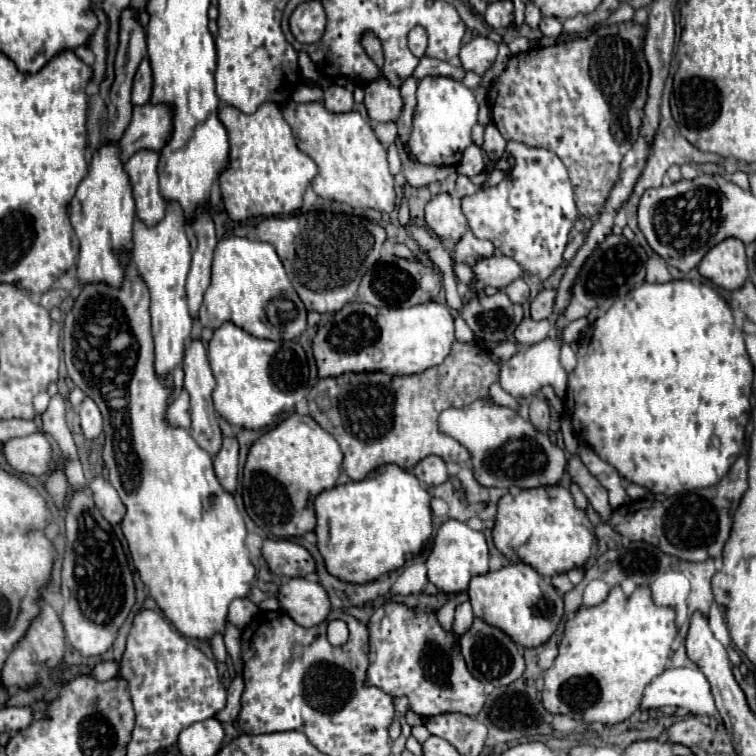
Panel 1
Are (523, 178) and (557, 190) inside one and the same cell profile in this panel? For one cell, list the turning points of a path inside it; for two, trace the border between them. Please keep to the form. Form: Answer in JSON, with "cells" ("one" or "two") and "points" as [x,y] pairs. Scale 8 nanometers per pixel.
{"cells":"one","points":[[556,191]]}

